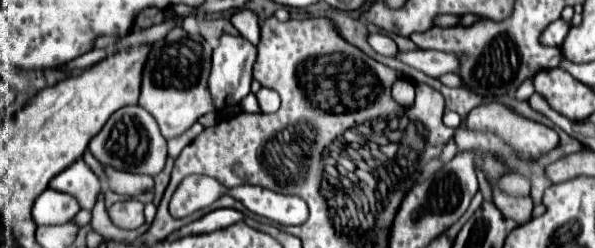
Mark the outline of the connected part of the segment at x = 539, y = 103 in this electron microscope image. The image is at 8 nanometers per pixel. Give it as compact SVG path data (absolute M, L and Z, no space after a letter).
M539 93L531 95L531 97L529 97L529 103L531 103L531 107L533 107L533 109L541 111L543 115L547 115L547 117L553 121L553 109L551 109L551 107L549 107L549 103L543 99L543 95L539 95Z

